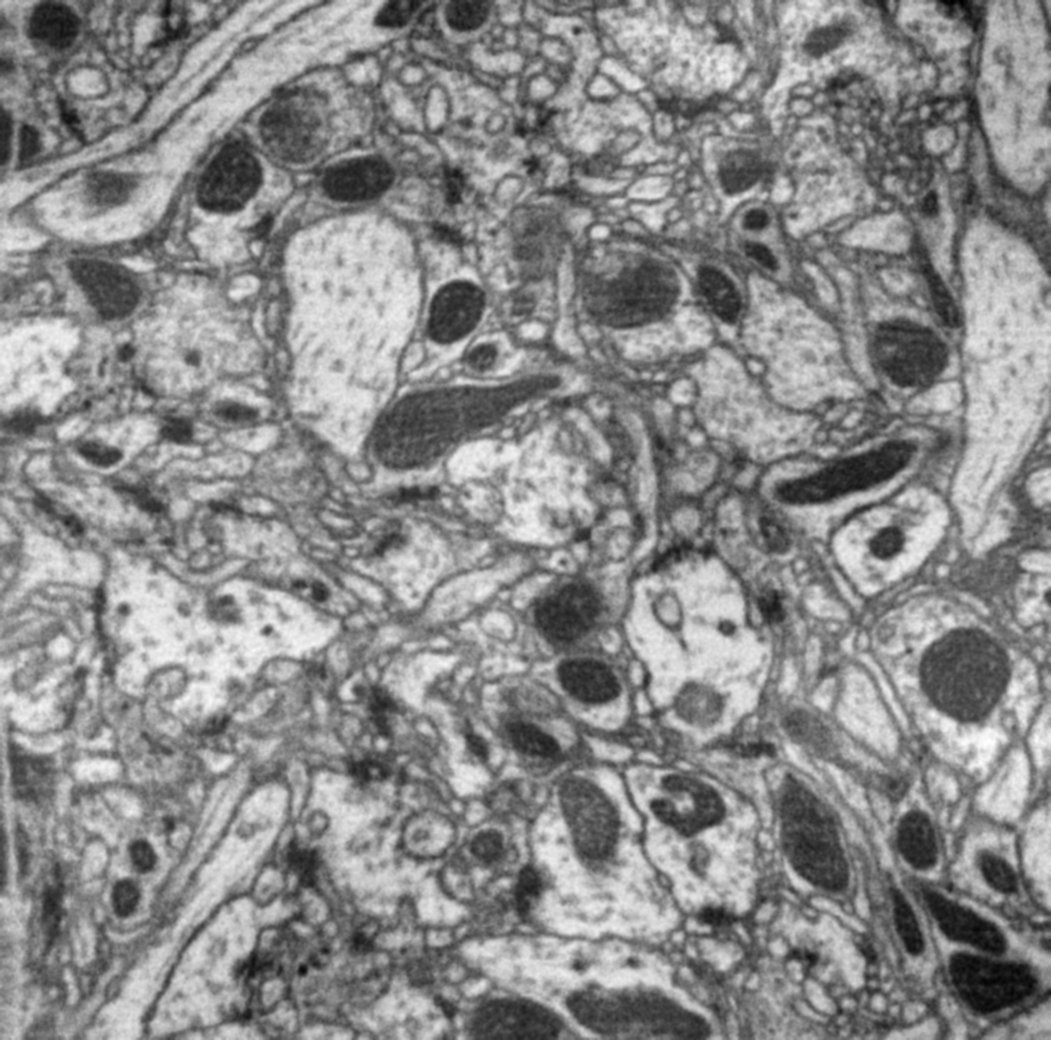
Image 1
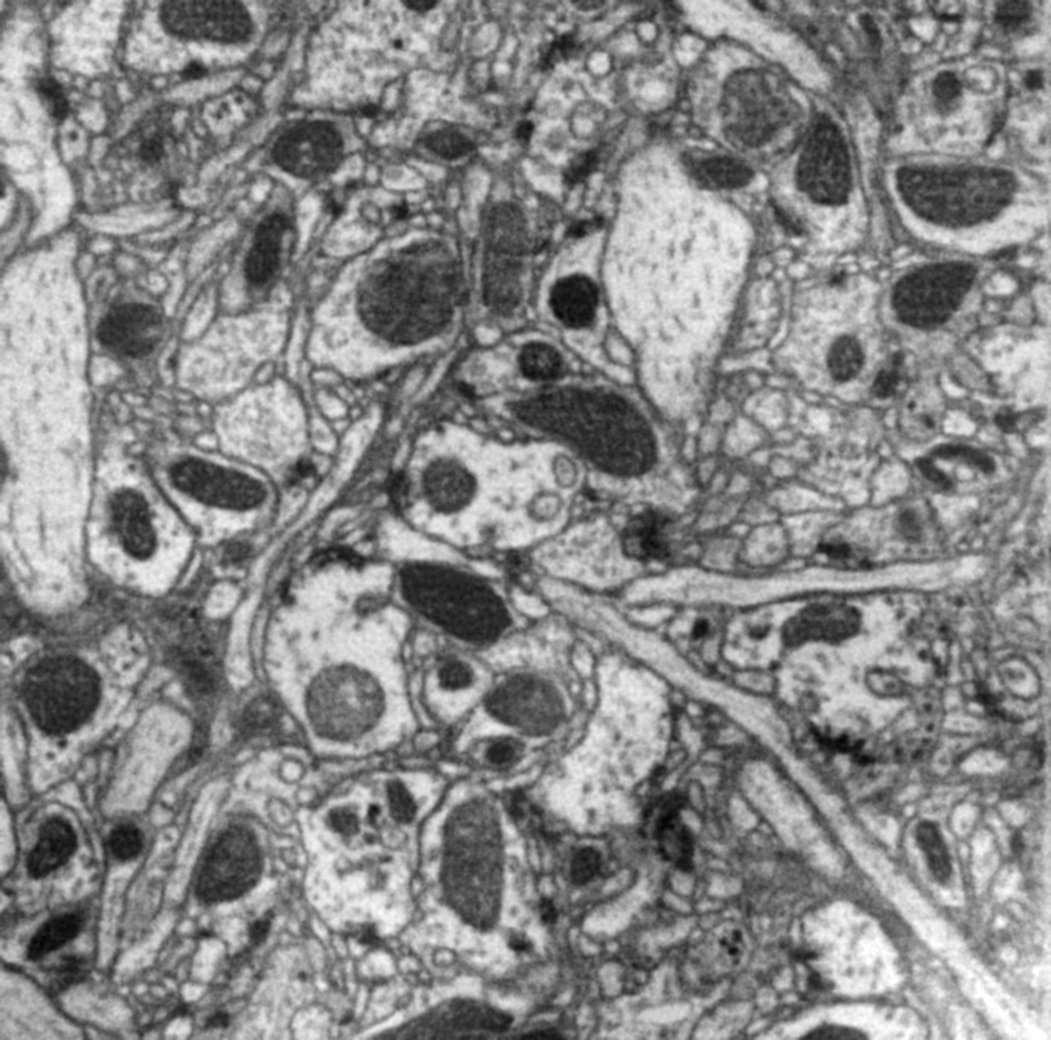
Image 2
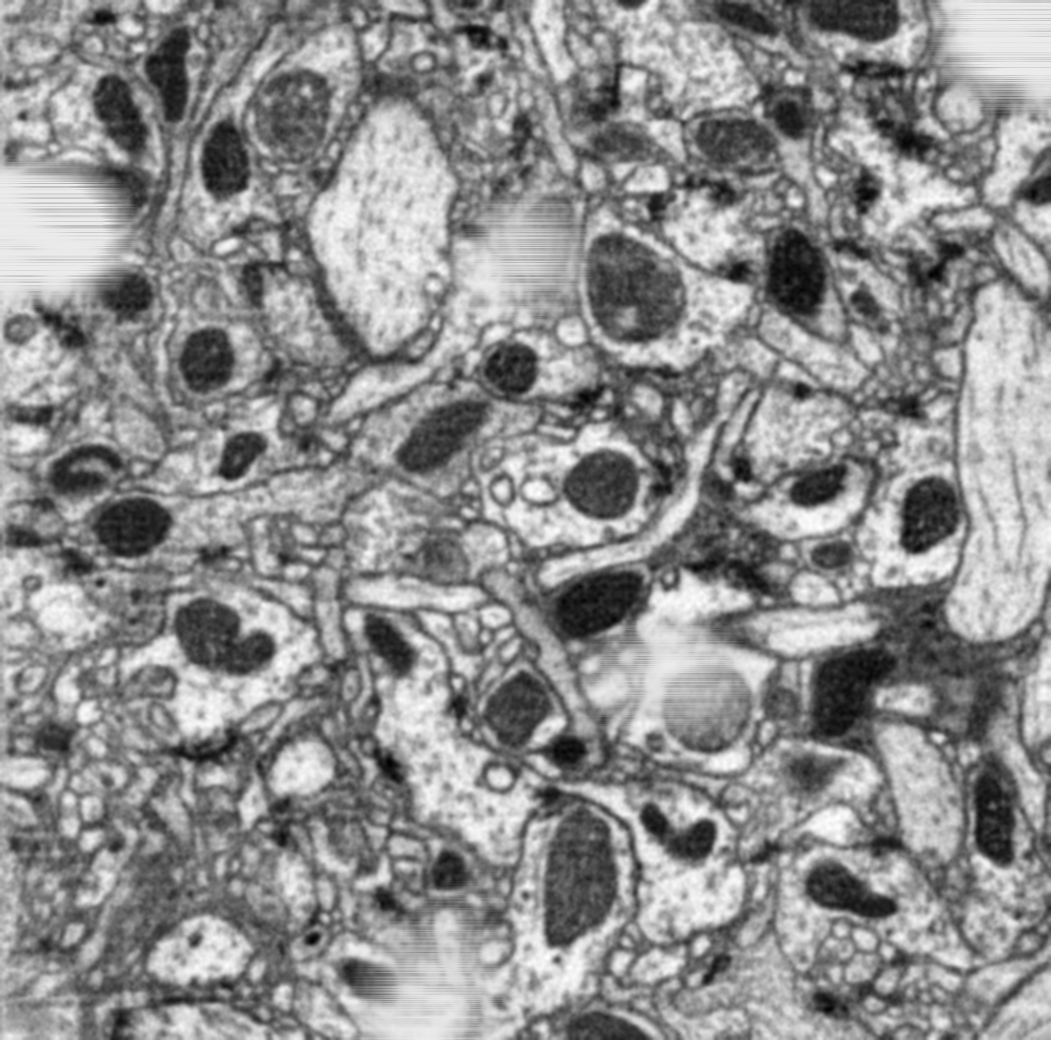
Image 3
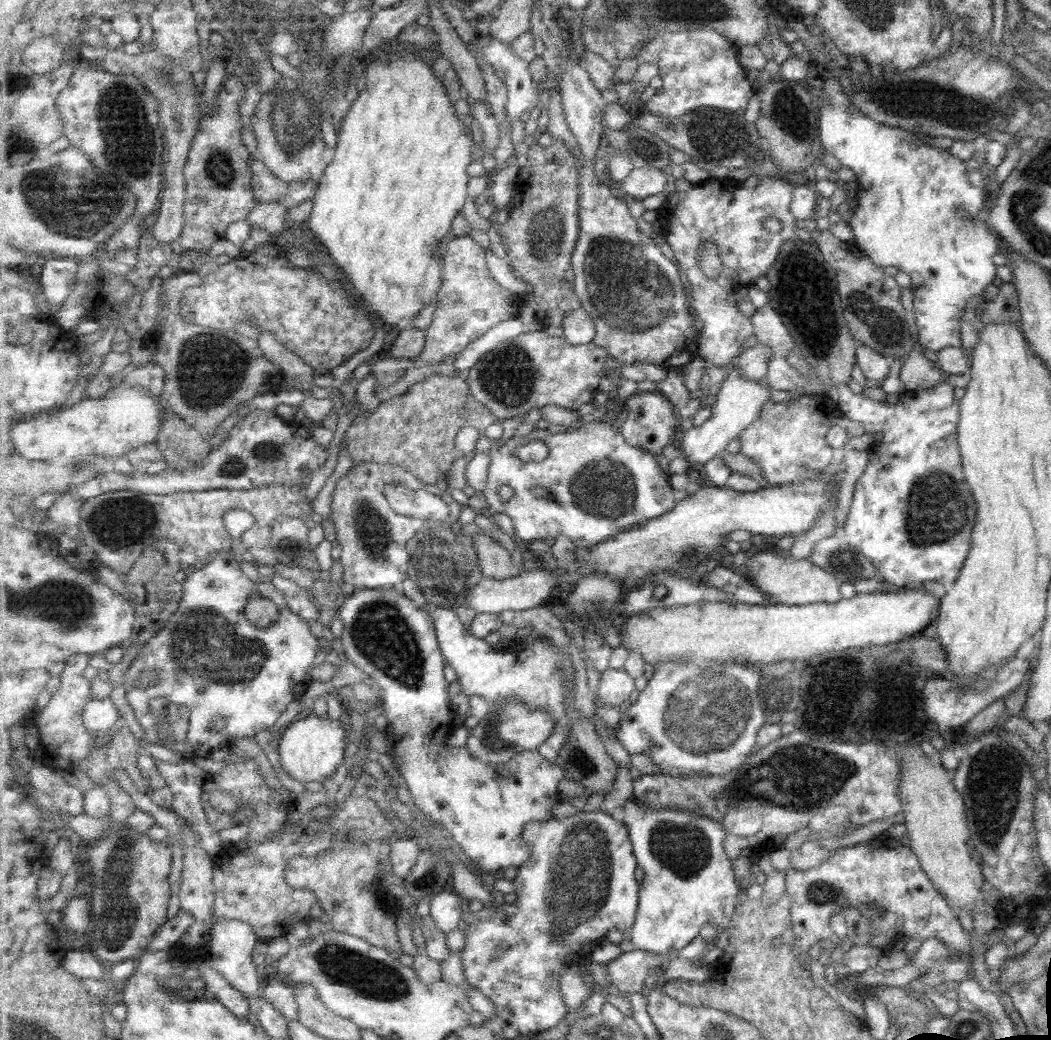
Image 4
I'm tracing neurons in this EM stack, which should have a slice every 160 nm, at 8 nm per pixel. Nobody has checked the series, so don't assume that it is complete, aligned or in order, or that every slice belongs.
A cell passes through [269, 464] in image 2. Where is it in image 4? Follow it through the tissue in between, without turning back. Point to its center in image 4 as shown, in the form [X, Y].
[790, 441]

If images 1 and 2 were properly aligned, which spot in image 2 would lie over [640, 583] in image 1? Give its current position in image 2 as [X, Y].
[388, 578]

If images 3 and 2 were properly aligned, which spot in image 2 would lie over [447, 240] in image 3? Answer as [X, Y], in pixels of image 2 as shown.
[603, 240]

